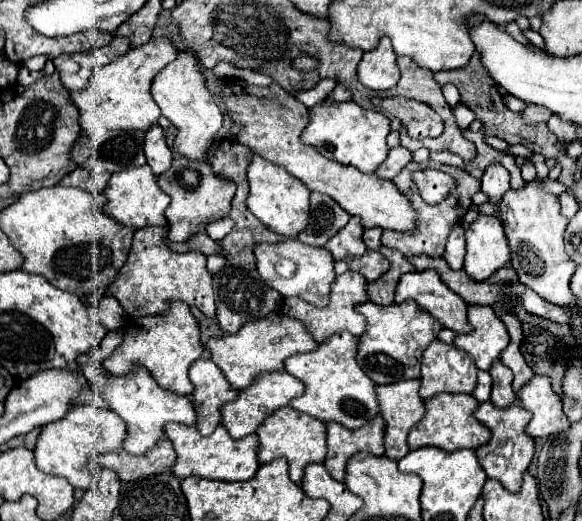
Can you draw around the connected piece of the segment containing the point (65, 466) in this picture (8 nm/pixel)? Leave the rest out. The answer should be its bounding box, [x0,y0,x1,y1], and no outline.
[34,405,128,491]

